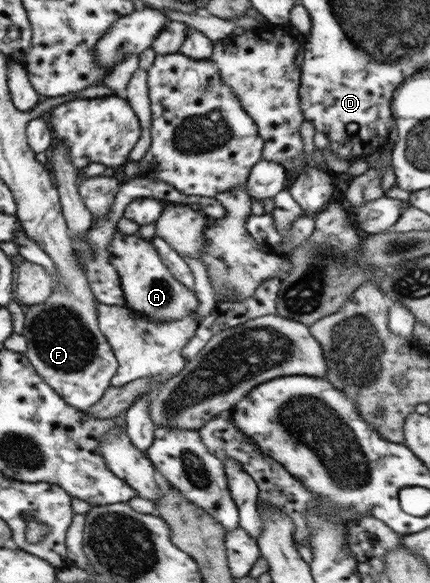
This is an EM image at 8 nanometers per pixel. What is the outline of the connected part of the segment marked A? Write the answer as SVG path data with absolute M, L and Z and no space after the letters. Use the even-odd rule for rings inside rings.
M115 231L113 243L109 244L108 252L111 257L109 263L114 266L120 277L120 284L125 295L125 309L139 312L150 320L176 320L196 311L199 301L195 291L177 281L171 275L169 268L162 262L155 246L147 239L140 237L139 233L125 235Z

